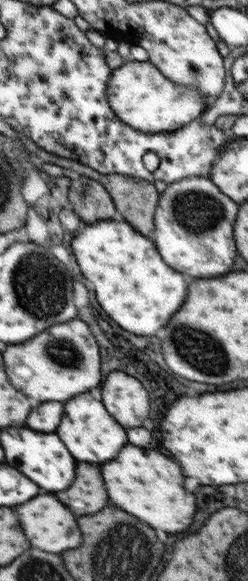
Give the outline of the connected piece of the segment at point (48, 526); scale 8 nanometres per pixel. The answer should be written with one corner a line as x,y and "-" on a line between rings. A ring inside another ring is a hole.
36,496
32,504
16,508
16,514
34,548
58,554
80,546
82,538
74,514
54,496

